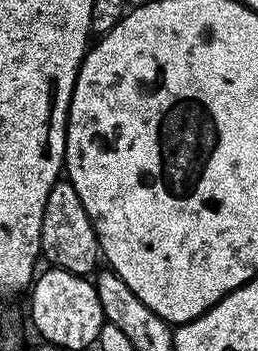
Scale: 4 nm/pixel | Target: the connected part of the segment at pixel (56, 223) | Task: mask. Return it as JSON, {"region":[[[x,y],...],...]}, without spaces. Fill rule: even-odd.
{"region":[[[66,180],[55,182],[46,197],[45,212],[42,213],[40,253],[42,259],[45,262],[47,260],[47,264],[54,269],[84,276],[90,275],[96,269],[97,260],[99,261],[101,251],[95,229],[91,226],[76,189]]]}

